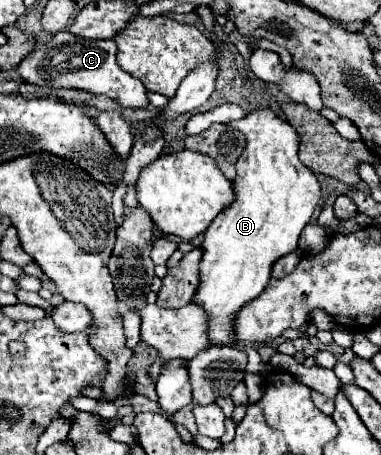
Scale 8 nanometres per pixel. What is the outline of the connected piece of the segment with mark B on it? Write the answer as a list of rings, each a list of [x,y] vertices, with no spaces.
[[[256,108],[250,114],[246,114],[242,120],[232,124],[246,136],[246,148],[242,156],[236,162],[236,178],[232,182],[234,188],[234,202],[226,206],[214,222],[204,232],[204,256],[200,264],[200,286],[194,296],[194,302],[202,304],[204,310],[210,316],[210,340],[216,346],[236,346],[232,338],[232,318],[226,314],[232,314],[242,304],[256,298],[270,280],[270,268],[272,264],[288,254],[294,252],[298,246],[298,236],[302,228],[310,222],[314,210],[320,204],[322,188],[316,180],[316,174],[310,172],[298,158],[300,150],[300,136],[294,126],[290,126],[286,120],[282,120],[274,110],[270,108]]]

